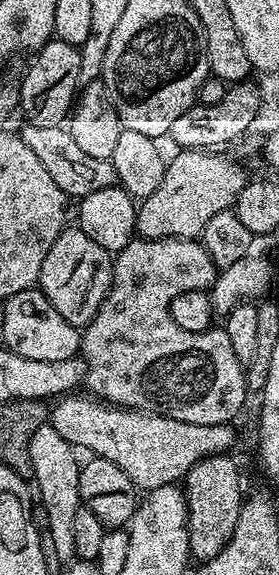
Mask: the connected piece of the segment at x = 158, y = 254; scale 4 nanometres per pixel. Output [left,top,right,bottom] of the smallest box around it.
[80,237,247,425]

